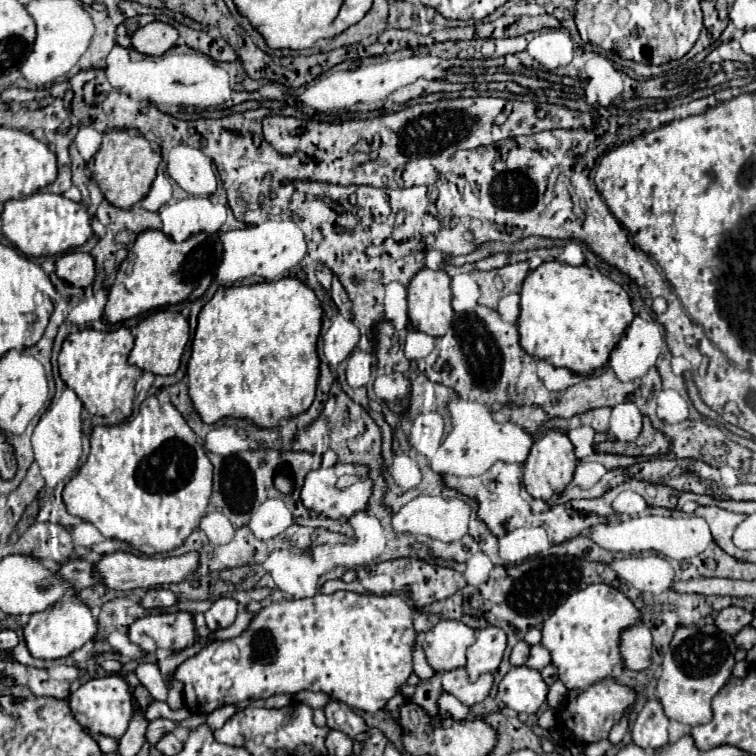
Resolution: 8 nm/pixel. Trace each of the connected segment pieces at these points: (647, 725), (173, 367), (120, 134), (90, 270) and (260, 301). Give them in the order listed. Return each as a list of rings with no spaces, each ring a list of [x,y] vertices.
[[[656,698],[648,700],[634,720],[632,740],[644,750],[660,748],[668,742],[668,716],[664,714],[664,708]]]
[[[158,310],[140,320],[136,326],[136,342],[130,352],[128,362],[138,366],[140,370],[148,370],[160,376],[174,374],[180,366],[180,358],[184,354],[184,346],[190,340],[190,328],[188,320],[180,312],[170,312],[170,310]]]
[[[110,130],[104,134],[102,146],[88,166],[104,198],[116,208],[130,208],[148,194],[160,160],[162,156],[158,142],[150,142],[140,134],[130,136],[126,130]]]
[[[66,252],[56,260],[56,276],[72,286],[86,288],[94,280],[94,258],[88,252]]]
[[[280,278],[276,282],[260,282],[250,286],[220,286],[212,300],[202,308],[198,316],[198,328],[192,338],[192,356],[188,362],[188,388],[190,399],[196,412],[206,424],[214,424],[220,418],[248,418],[256,422],[258,426],[278,426],[282,418],[296,416],[310,408],[314,396],[316,396],[316,382],[318,382],[318,356],[316,356],[316,342],[320,336],[320,324],[322,324],[322,308],[312,288],[302,284],[296,278]]]

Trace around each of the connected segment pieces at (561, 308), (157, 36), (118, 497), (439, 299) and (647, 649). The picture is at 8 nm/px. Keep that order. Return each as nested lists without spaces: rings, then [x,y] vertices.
[[[558,260],[532,270],[520,292],[520,346],[534,358],[576,374],[592,374],[608,362],[612,348],[632,322],[634,312],[626,290],[596,268],[570,266]]]
[[[150,22],[132,34],[134,50],[148,56],[160,56],[170,48],[174,48],[176,44],[178,44],[178,32],[164,22]]]
[[[148,396],[134,418],[116,426],[96,426],[90,446],[88,460],[62,492],[70,514],[94,524],[104,538],[126,540],[146,556],[178,548],[198,528],[212,494],[212,464],[192,428],[170,402],[160,404],[156,396]]]
[[[422,268],[408,284],[408,318],[416,330],[444,336],[452,324],[450,276],[444,270]]]
[[[644,622],[628,628],[620,640],[620,652],[624,666],[636,672],[646,670],[652,664],[652,632]]]

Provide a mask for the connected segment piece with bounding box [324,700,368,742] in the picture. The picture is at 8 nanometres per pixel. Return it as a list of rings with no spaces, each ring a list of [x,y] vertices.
[[[332,700],[332,702],[326,704],[324,712],[326,712],[328,728],[340,730],[340,732],[344,732],[344,734],[348,734],[350,738],[360,740],[360,742],[366,738],[366,730],[368,730],[366,722],[364,722],[358,714],[354,714],[344,702]]]

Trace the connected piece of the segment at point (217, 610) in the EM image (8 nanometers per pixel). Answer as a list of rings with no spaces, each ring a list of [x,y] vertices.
[[[218,598],[212,608],[206,612],[206,624],[210,630],[228,628],[234,624],[238,614],[238,602],[234,598]]]

